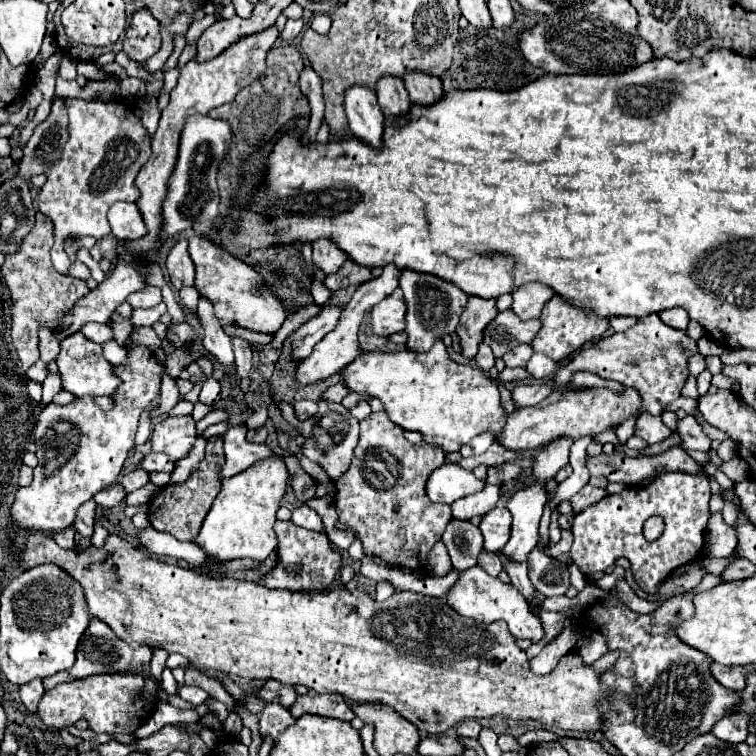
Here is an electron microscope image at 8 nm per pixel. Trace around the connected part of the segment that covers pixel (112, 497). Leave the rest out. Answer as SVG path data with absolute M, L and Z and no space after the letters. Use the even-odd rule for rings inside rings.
M115 484L113 488L107 488L103 492L97 492L93 496L93 500L99 504L99 506L105 506L105 508L113 508L118 506L126 497L126 492L121 484Z

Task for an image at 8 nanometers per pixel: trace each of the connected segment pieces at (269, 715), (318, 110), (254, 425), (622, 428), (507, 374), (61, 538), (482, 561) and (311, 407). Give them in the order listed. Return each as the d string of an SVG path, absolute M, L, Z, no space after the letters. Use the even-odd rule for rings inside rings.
M273 702L263 710L263 714L259 718L259 734L261 734L261 738L271 736L273 740L277 740L279 734L285 732L293 724L295 724L295 718L293 718L291 710L287 706Z
M307 66L301 72L299 86L301 86L301 92L307 96L309 106L311 106L309 128L307 128L307 142L317 142L317 132L319 132L319 128L323 124L323 116L325 116L325 100L323 100L321 76L315 74L315 70L311 66Z
M259 407L254 410L254 413L246 421L248 429L258 429L263 426L268 420L268 410L265 407Z
M629 418L615 430L621 444L625 444L634 435L635 424L636 419Z
M505 368L499 374L499 380L503 384L507 384L507 382L523 382L523 380L527 380L527 374L525 374L525 368Z
M73 528L61 530L61 534L53 534L53 538L55 538L55 542L57 542L61 548L65 548L65 550L71 550L73 546L77 546L77 544L75 544L75 530L73 530Z
M483 550L481 554L479 554L479 562L477 562L489 576L493 576L493 578L497 578L499 576L499 572L503 570L503 564L501 564L501 558L497 558L497 554L493 554L493 552L487 552L487 550Z
M297 400L293 404L293 408L295 408L297 420L301 420L301 422L311 418L313 414L317 414L317 402L313 402L313 400Z

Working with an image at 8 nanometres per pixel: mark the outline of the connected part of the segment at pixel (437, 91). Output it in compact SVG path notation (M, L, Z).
M407 74L403 82L411 102L417 106L433 106L445 94L441 80L429 78L429 74Z

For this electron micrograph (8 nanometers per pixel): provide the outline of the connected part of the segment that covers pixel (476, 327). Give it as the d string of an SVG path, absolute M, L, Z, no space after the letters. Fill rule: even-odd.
M469 296L467 308L461 314L461 322L457 326L457 334L461 336L463 356L473 358L477 354L477 346L483 340L483 328L497 316L497 300Z

